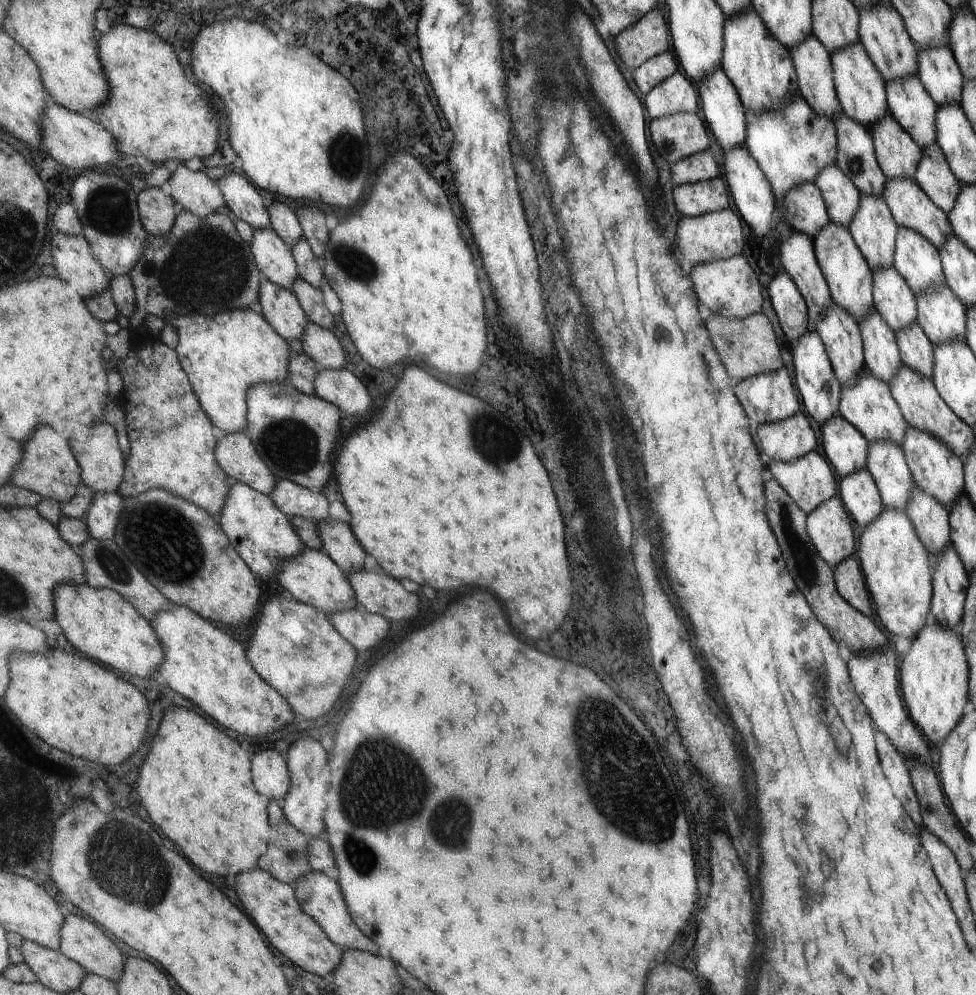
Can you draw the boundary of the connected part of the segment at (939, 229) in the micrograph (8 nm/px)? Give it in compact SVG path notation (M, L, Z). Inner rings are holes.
M910 178L887 179L882 196L899 227L914 230L923 235L937 250L951 236L953 227L950 225L948 215L939 210L939 207L935 206L930 198L927 198L925 191L915 180Z

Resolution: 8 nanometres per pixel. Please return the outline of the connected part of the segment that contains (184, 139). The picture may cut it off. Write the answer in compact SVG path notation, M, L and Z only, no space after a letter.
M119 24L99 40L99 54L111 78L111 102L99 106L91 116L114 134L121 154L164 163L193 157L202 160L214 153L219 114L211 110L205 92L183 76L167 42L155 33Z

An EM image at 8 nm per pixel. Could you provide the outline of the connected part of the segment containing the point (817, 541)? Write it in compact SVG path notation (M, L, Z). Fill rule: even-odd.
M837 495L806 514L806 533L819 556L832 568L855 550L853 528Z

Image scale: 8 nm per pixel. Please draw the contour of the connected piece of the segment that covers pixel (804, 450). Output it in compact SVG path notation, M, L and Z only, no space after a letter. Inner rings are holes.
M801 411L782 421L759 424L755 436L769 458L785 462L809 453L817 442L811 424Z

